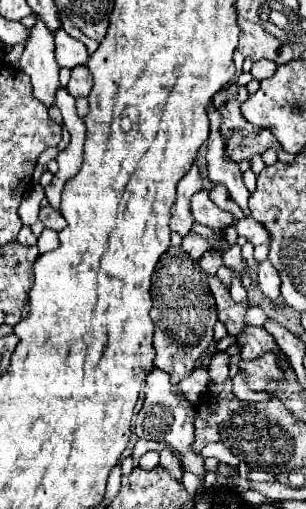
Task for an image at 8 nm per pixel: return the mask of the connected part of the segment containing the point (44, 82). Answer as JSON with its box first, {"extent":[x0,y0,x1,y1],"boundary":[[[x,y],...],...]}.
{"extent":[19,20,61,108],"boundary":[[[37,20],[37,24],[31,28],[31,36],[21,54],[19,68],[31,76],[33,96],[39,102],[43,102],[47,108],[55,106],[53,96],[57,88],[61,88],[59,64],[55,60],[53,34],[47,30],[47,26],[41,20]]]}

